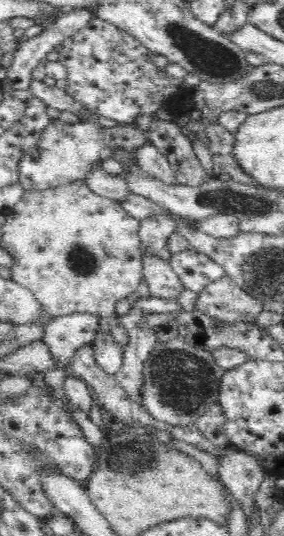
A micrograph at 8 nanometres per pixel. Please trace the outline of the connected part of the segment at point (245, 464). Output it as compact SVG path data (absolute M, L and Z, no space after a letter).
M227 445L226 454L220 458L219 473L223 484L240 501L246 515L251 512L251 503L257 494L266 470L256 459L237 448Z

